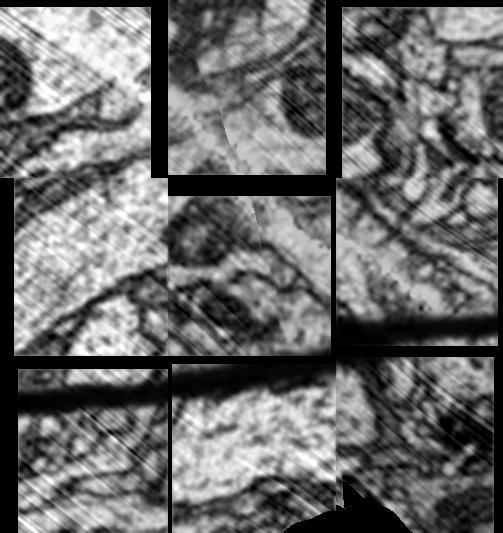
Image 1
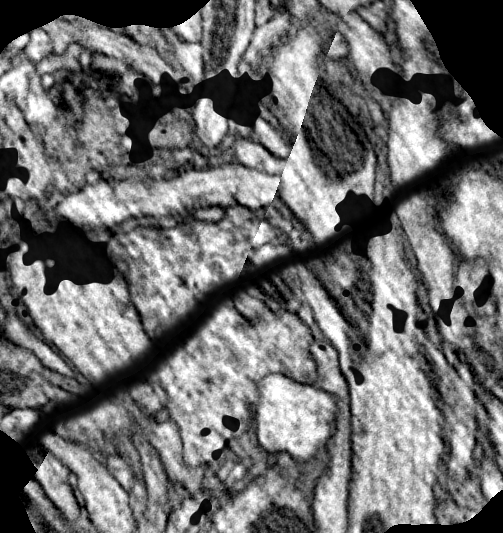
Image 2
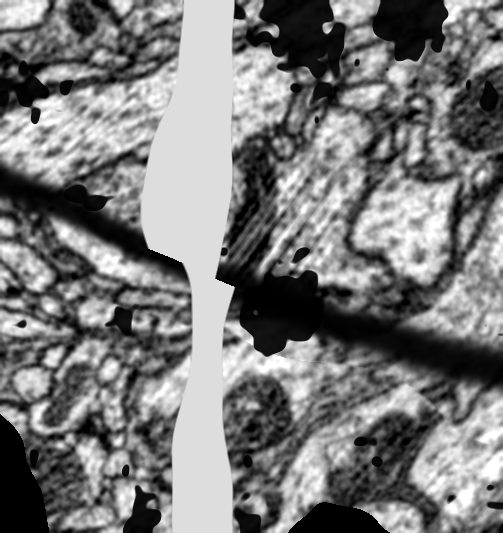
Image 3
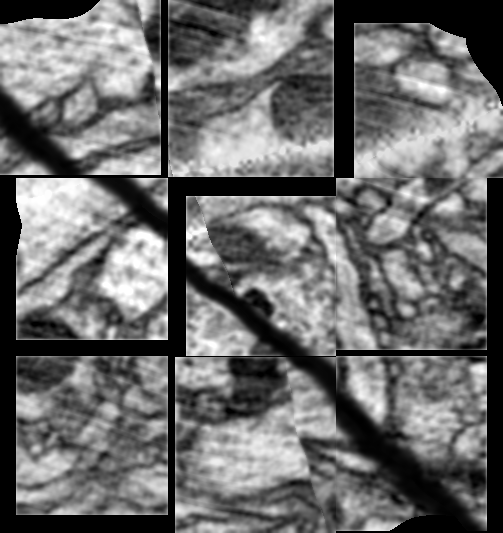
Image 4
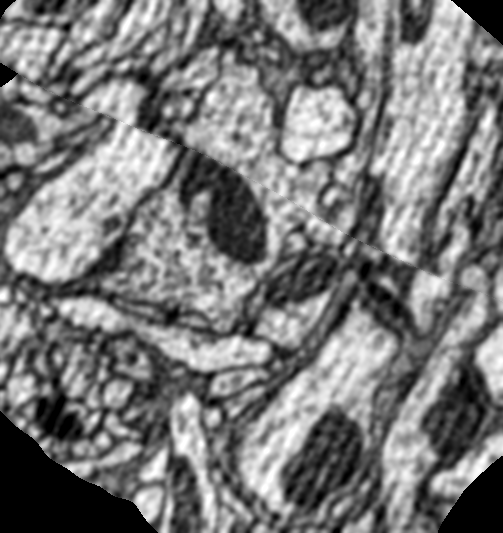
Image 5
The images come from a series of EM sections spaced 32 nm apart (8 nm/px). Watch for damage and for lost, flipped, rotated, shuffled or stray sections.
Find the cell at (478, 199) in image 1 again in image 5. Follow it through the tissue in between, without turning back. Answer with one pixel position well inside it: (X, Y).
(146, 503)

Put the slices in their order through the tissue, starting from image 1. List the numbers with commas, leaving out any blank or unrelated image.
1, 3, 4, 2, 5

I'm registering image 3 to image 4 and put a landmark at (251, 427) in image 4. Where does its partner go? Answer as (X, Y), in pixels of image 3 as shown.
(249, 122)

